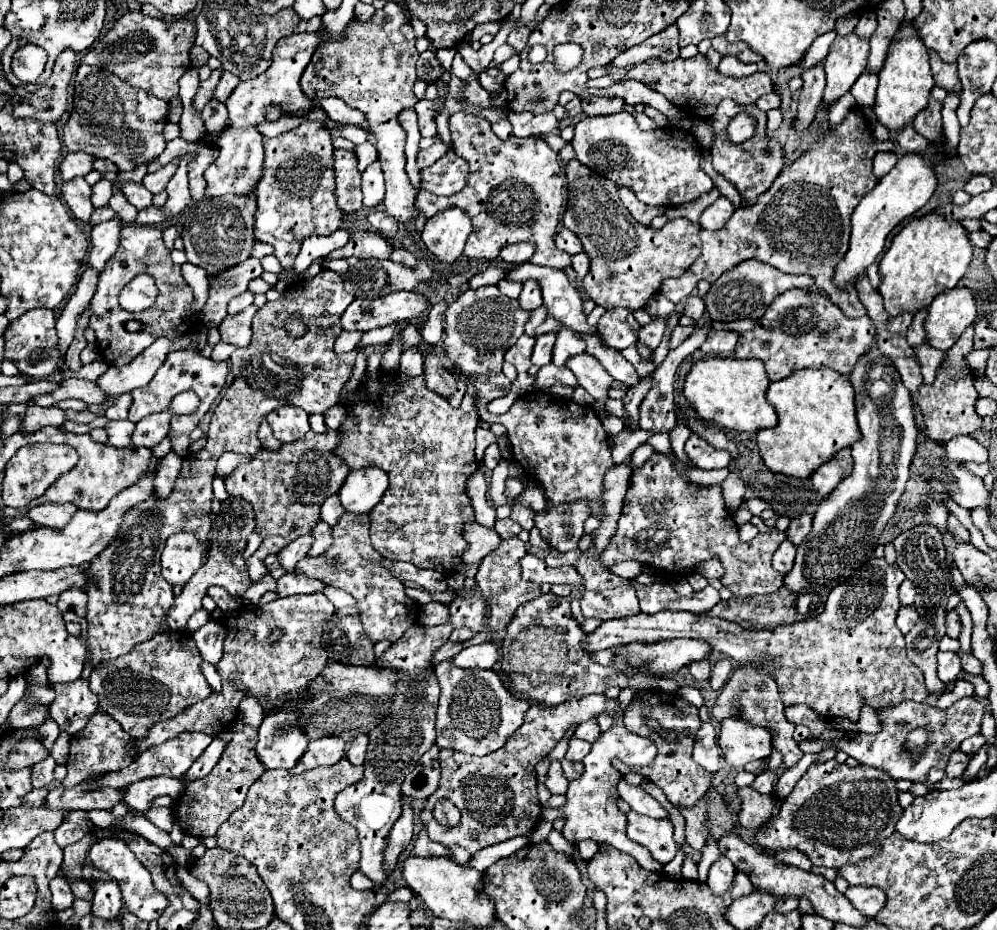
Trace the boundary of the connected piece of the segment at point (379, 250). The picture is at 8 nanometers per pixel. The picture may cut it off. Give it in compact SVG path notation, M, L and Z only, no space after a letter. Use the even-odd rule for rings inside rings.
M355 231L351 233L349 243L340 249L327 255L325 261L333 259L347 259L347 257L375 257L375 259L389 259L393 247L387 239L383 239L379 233L373 231Z

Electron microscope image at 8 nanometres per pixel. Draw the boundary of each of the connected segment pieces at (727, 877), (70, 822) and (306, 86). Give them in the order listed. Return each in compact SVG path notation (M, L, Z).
M721 855L709 869L707 885L711 887L713 895L725 895L733 887L733 881L735 881L735 867L729 859Z
M71 811L53 833L55 833L57 845L67 847L71 843L81 841L91 829L93 829L93 823L85 811Z
M387 3L383 9L375 11L369 21L353 19L347 25L341 41L323 39L317 45L313 59L309 61L301 77L301 89L307 93L307 97L315 101L323 97L339 97L349 107L359 109L367 115L369 127L377 137L379 161L385 173L387 191L383 199L383 209L387 215L395 217L397 223L403 225L417 217L417 189L411 185L405 171L405 131L397 123L399 111L417 103L413 85L417 81L415 61L419 57L419 51L415 49L415 43L417 39L413 27L405 21L401 7L397 3Z

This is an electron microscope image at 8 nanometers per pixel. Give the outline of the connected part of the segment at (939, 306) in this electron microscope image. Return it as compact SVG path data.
M953 287L937 295L927 309L925 331L931 347L949 349L977 319L977 299L969 287Z

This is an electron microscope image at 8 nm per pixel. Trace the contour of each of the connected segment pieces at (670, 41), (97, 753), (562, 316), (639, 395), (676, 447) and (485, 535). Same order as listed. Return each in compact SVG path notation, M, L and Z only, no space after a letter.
M671 25L663 29L659 35L653 35L651 39L629 47L621 55L615 57L611 65L615 67L631 67L635 63L643 63L643 59L663 59L663 63L679 57L679 45L677 45L677 27Z
M97 711L89 719L87 727L71 739L71 753L69 753L69 759L67 759L67 771L69 773L63 779L63 787L75 787L75 785L79 785L81 781L85 781L93 775L101 775L101 773L107 773L107 771L117 771L117 769L127 767L135 759L135 753L127 751L127 745L131 741L133 741L131 735L127 735L111 715Z
M521 263L507 269L505 275L509 281L525 283L527 279L537 279L543 291L543 301L549 309L549 315L567 325L573 331L587 331L595 333L593 327L587 325L583 309L581 309L581 295L579 291L569 283L567 275L553 267L539 267L533 263Z
M651 375L641 377L639 383L637 383L635 387L629 387L627 393L625 393L625 397L623 397L627 415L629 415L629 421L631 421L633 427L637 427L637 419L639 419L639 403L643 401L643 397L647 395L649 389L651 389Z
M679 419L677 425L669 431L671 447L673 447L673 451L677 453L677 457L679 457L681 461L685 461L685 463L689 463L689 459L687 459L687 455L685 455L685 451L683 451L683 445L685 445L685 441L687 441L689 435L691 435L691 433L687 431L687 427L685 427L685 423L683 423L681 419Z
M477 521L467 523L467 527L463 529L463 539L467 539L467 551L463 553L463 561L467 563L467 575L473 577L477 573L475 567L479 565L479 561L487 553L491 553L501 543L501 539L495 529L483 527Z

